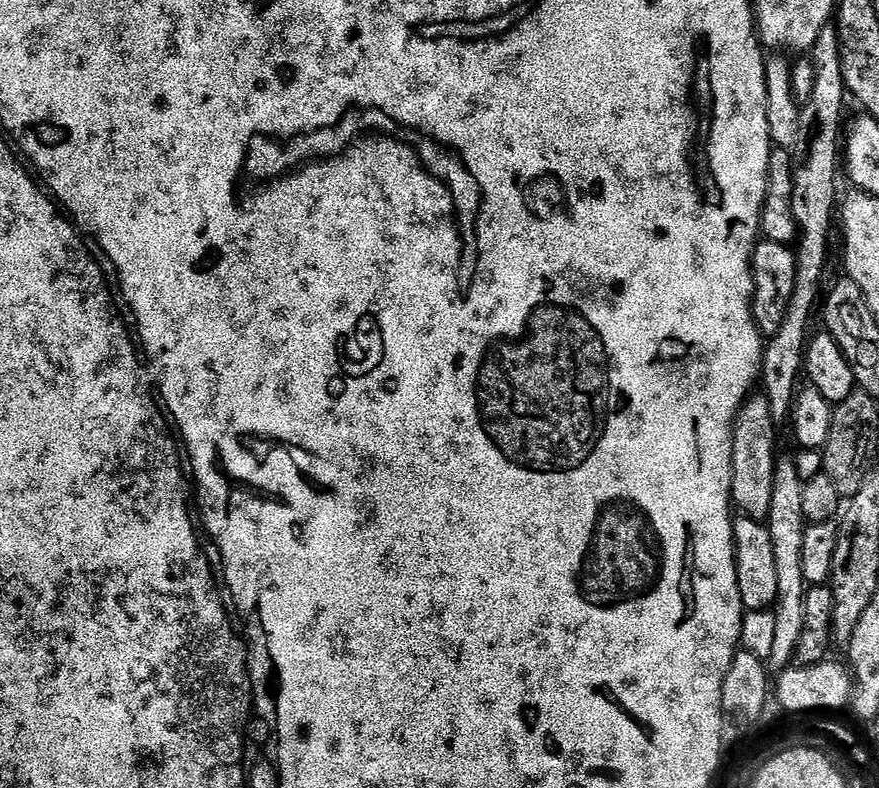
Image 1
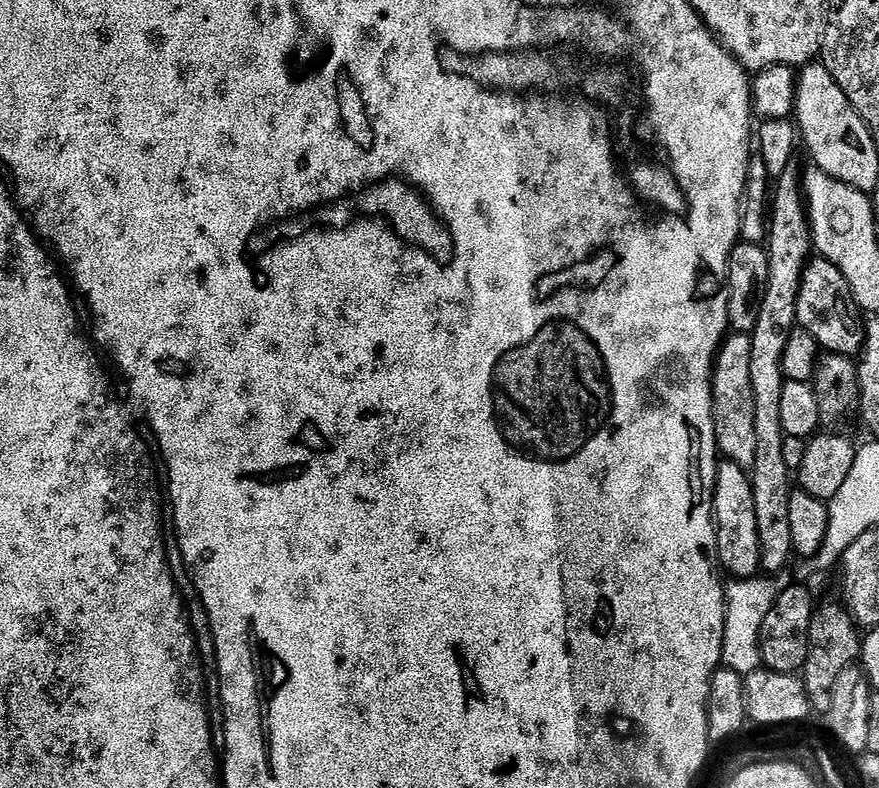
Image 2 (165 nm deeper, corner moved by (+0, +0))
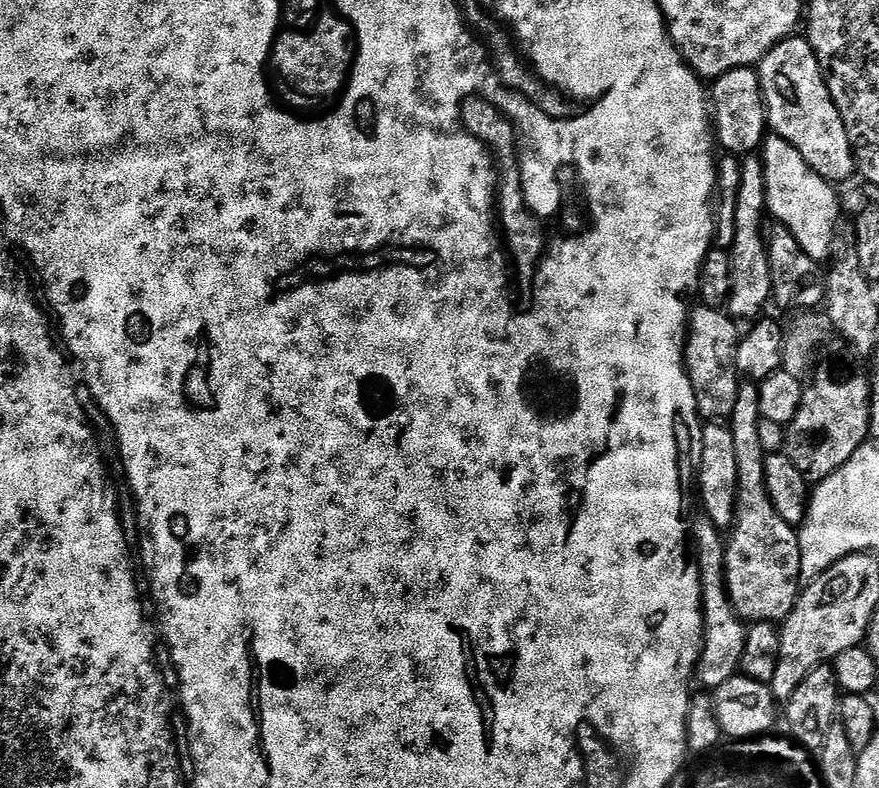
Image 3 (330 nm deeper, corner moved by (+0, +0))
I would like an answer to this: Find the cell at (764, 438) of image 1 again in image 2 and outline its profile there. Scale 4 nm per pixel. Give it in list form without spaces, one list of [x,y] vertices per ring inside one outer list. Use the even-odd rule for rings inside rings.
[[[732,332],[725,336],[712,370],[712,417],[719,455],[749,470],[754,466],[758,446],[754,435],[754,388],[750,386],[751,345],[752,338],[747,332]]]

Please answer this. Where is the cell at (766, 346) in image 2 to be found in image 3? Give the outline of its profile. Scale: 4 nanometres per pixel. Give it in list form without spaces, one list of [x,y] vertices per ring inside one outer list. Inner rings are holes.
[[[741,383],[738,402],[730,417],[734,446],[738,450],[736,523],[730,529],[725,550],[725,574],[732,607],[743,621],[782,622],[794,610],[802,591],[802,554],[797,529],[778,514],[766,488],[764,443],[760,433],[760,390],[755,383]]]

